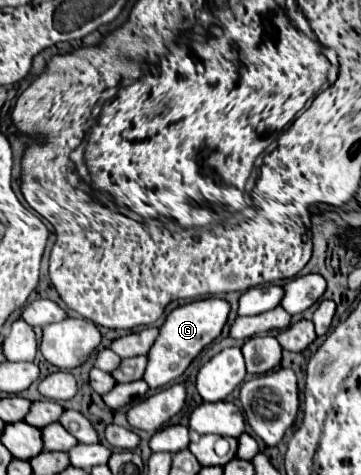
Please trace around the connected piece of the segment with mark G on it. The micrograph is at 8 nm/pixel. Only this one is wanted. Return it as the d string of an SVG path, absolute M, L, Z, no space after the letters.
M206 298L206 300L194 300L188 304L182 304L166 316L162 326L158 328L158 336L152 348L148 350L148 364L142 376L142 380L150 386L150 390L156 390L176 380L188 368L192 358L198 356L198 352L206 348L222 332L226 318L228 318L228 310L230 306L226 300Z

